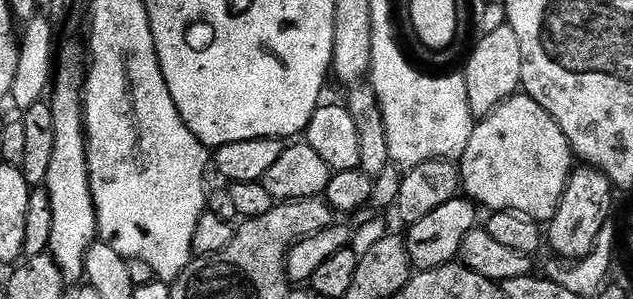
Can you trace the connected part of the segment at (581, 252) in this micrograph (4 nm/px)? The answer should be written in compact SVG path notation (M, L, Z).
M581 165L573 169L572 175L568 178L568 187L564 189L564 195L558 204L558 212L546 226L547 245L548 242L552 245L553 252L560 260L573 263L590 256L590 252L596 246L598 232L602 232L602 228L609 225L612 194L614 195L612 182L593 166Z

